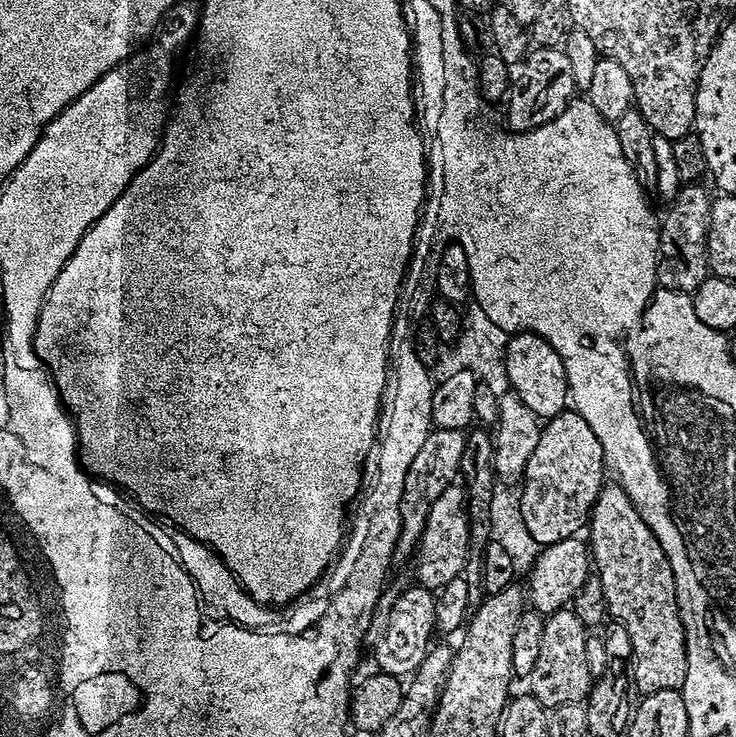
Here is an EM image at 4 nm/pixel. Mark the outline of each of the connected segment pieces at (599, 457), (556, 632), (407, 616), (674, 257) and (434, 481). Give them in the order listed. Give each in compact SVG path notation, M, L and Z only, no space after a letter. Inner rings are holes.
M565 410L549 419L541 427L538 446L534 446L534 454L530 454L530 462L526 462L526 470L520 492L520 520L524 528L537 540L537 545L547 546L554 542L562 542L566 538L576 536L587 525L594 502L606 483L606 465L602 442L590 430L586 418L582 418L575 410Z
M571 607L561 608L545 619L542 642L538 645L538 658L534 670L526 678L527 691L545 708L551 710L567 703L579 704L592 690L594 679L586 662L586 642L589 633L572 612Z
M411 586L392 604L384 629L376 640L376 664L379 671L399 678L411 677L416 667L426 658L436 626L436 596L427 588Z
M685 183L675 200L667 205L668 213L662 216L660 250L656 262L656 282L666 292L696 291L710 275L708 267L708 223L713 197L703 188L703 183Z
M433 427L422 450L418 450L414 462L410 462L410 470L406 470L406 486L402 486L400 533L392 555L393 565L399 566L407 556L409 559L415 553L426 526L426 518L430 518L430 506L434 506L435 500L442 495L442 490L446 490L446 486L457 483L460 463L464 457L464 437L465 433L461 430Z

